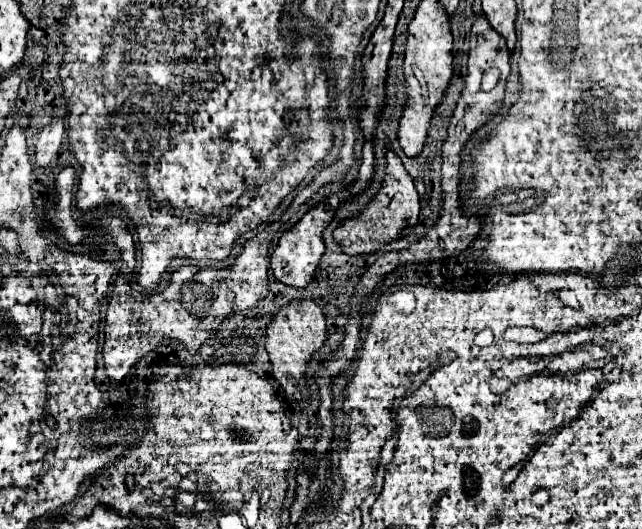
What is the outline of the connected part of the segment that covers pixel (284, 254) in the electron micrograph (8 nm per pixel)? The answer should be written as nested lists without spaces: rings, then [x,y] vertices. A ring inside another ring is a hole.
[[[320,203],[312,211],[308,211],[294,229],[284,233],[284,237],[280,239],[280,245],[276,247],[276,251],[272,255],[272,271],[278,281],[282,281],[290,287],[306,287],[314,281],[314,271],[324,255],[322,233],[332,219],[334,219],[334,213],[330,209],[326,209],[324,203]]]

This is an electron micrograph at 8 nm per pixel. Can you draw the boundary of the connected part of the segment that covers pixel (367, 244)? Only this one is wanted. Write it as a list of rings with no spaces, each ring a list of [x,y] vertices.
[[[388,151],[386,159],[388,159],[386,179],[382,183],[382,189],[380,189],[378,197],[364,209],[364,213],[360,217],[344,221],[334,231],[334,239],[342,247],[342,251],[346,255],[356,257],[356,255],[376,253],[376,251],[380,251],[382,245],[398,239],[406,227],[414,227],[418,223],[418,217],[420,217],[420,199],[418,199],[414,181],[406,173],[406,169],[404,169],[400,157],[396,157],[396,153]]]

